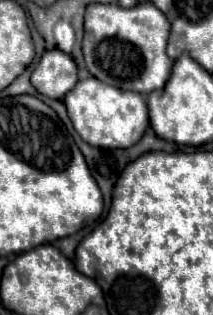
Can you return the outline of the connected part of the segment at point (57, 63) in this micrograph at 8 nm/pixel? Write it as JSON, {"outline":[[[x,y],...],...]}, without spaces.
{"outline":[[[47,50],[41,56],[39,66],[31,74],[31,84],[35,90],[47,98],[63,100],[65,94],[77,82],[77,64],[75,60],[61,50]]]}

